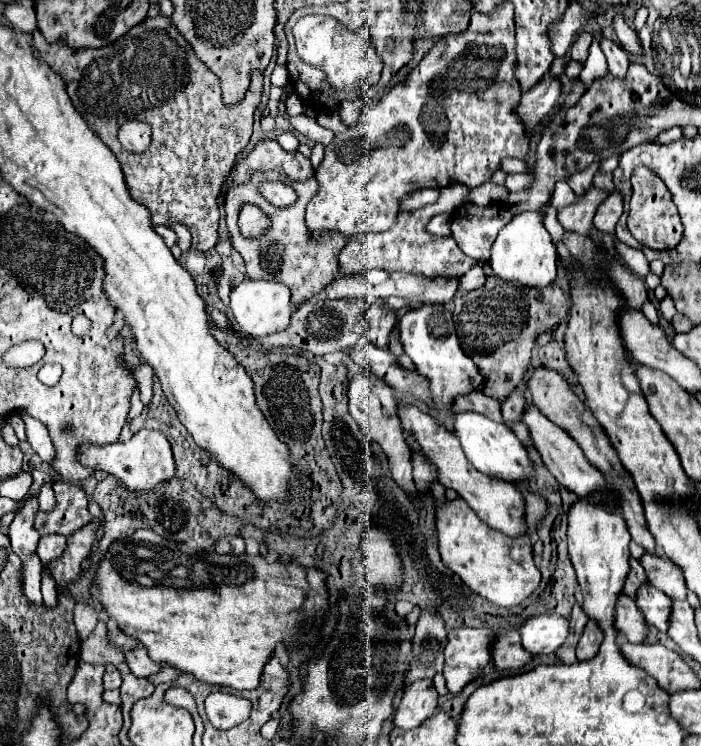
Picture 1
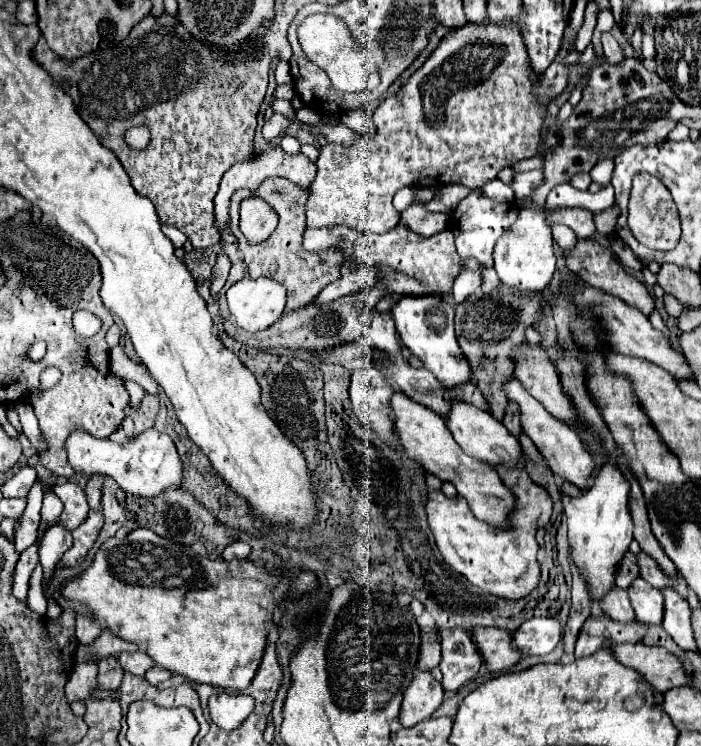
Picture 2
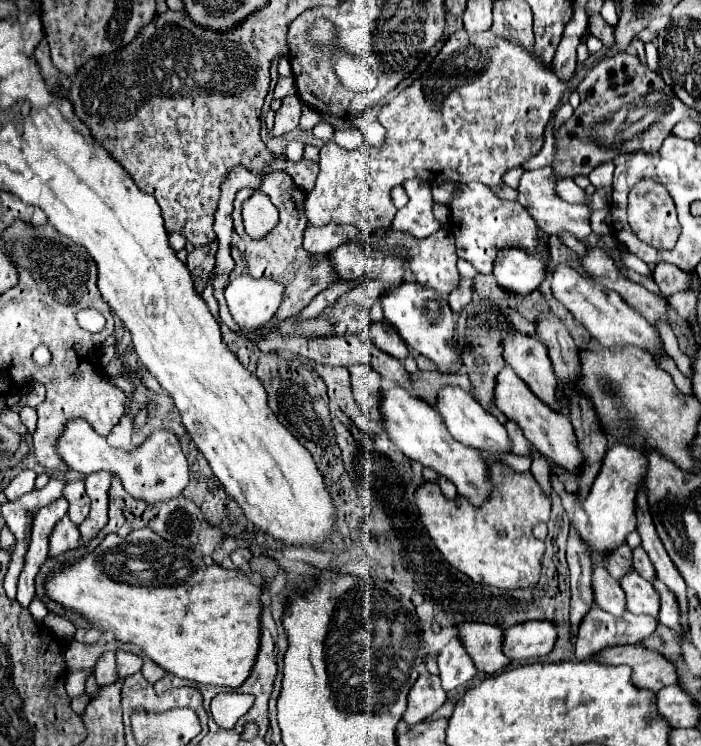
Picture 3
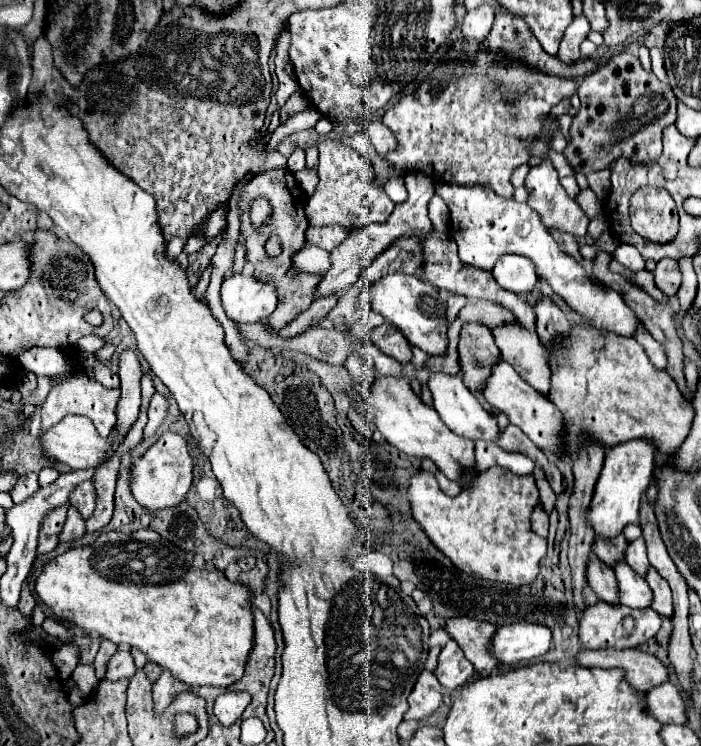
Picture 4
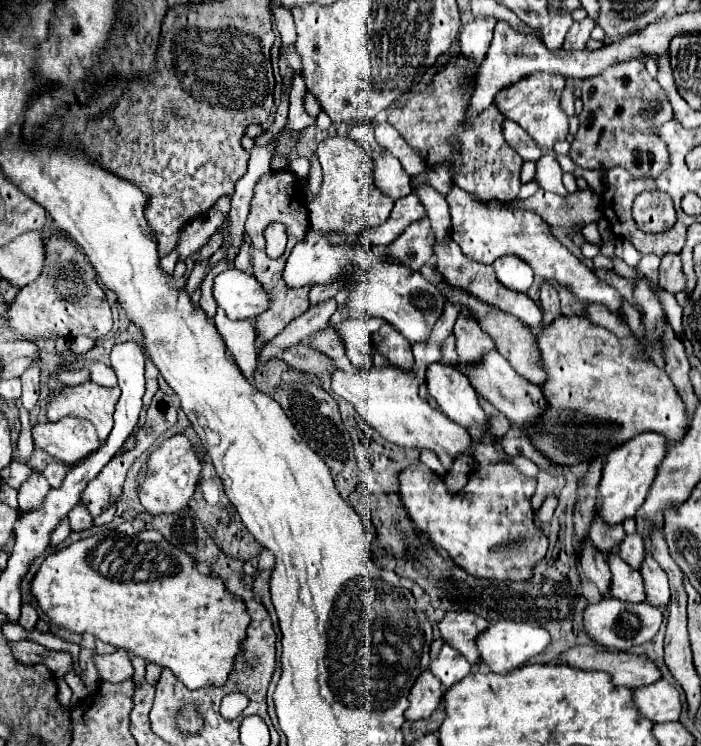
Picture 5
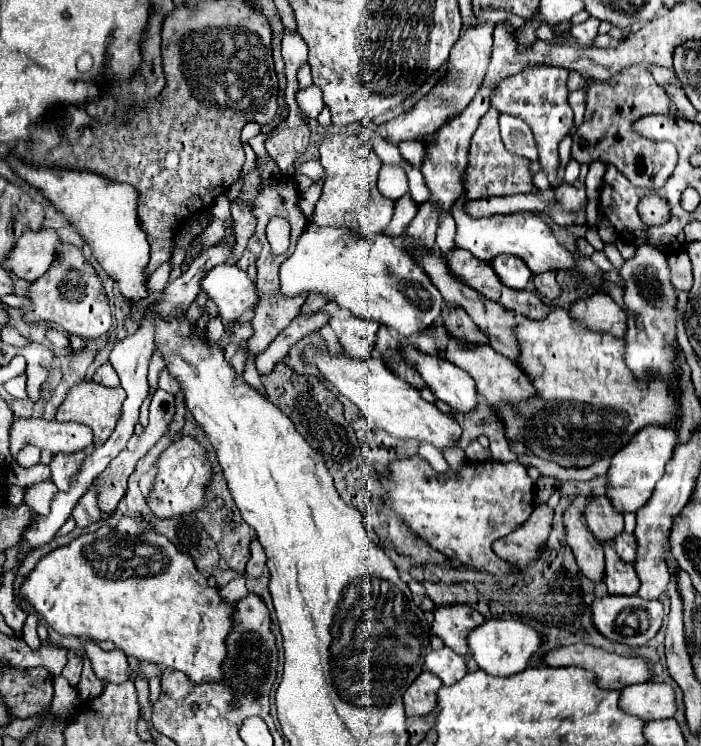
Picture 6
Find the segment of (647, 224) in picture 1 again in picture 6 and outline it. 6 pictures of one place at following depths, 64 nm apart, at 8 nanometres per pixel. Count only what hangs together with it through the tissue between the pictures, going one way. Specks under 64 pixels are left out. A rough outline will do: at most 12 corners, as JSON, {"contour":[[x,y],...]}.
{"contour":[[658,194],[644,196],[638,204],[644,224],[664,224],[668,204]]}

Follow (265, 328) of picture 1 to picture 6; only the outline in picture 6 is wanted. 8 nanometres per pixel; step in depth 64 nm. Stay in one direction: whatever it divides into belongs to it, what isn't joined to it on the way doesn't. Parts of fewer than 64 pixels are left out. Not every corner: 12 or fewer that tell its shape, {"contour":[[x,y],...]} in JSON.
{"contour":[[236,264],[200,280],[224,322],[258,302],[254,282]]}

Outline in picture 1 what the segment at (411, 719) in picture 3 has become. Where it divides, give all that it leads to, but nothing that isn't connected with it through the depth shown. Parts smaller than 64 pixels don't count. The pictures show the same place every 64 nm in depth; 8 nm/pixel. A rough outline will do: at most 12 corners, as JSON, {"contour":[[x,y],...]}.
{"contour":[[430,678],[404,688],[396,726],[412,730],[438,708]]}

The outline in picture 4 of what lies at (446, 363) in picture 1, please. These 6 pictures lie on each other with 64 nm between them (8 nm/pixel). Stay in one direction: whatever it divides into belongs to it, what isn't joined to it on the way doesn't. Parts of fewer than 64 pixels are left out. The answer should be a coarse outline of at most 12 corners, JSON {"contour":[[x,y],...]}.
{"contour":[[392,272],[368,294],[412,346],[446,352],[436,286]]}

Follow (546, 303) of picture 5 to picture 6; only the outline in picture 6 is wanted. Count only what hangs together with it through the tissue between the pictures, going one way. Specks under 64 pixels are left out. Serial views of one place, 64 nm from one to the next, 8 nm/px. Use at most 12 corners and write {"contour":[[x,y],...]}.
{"contour":[[556,272],[534,274],[532,278],[538,292],[550,300],[560,296]]}

